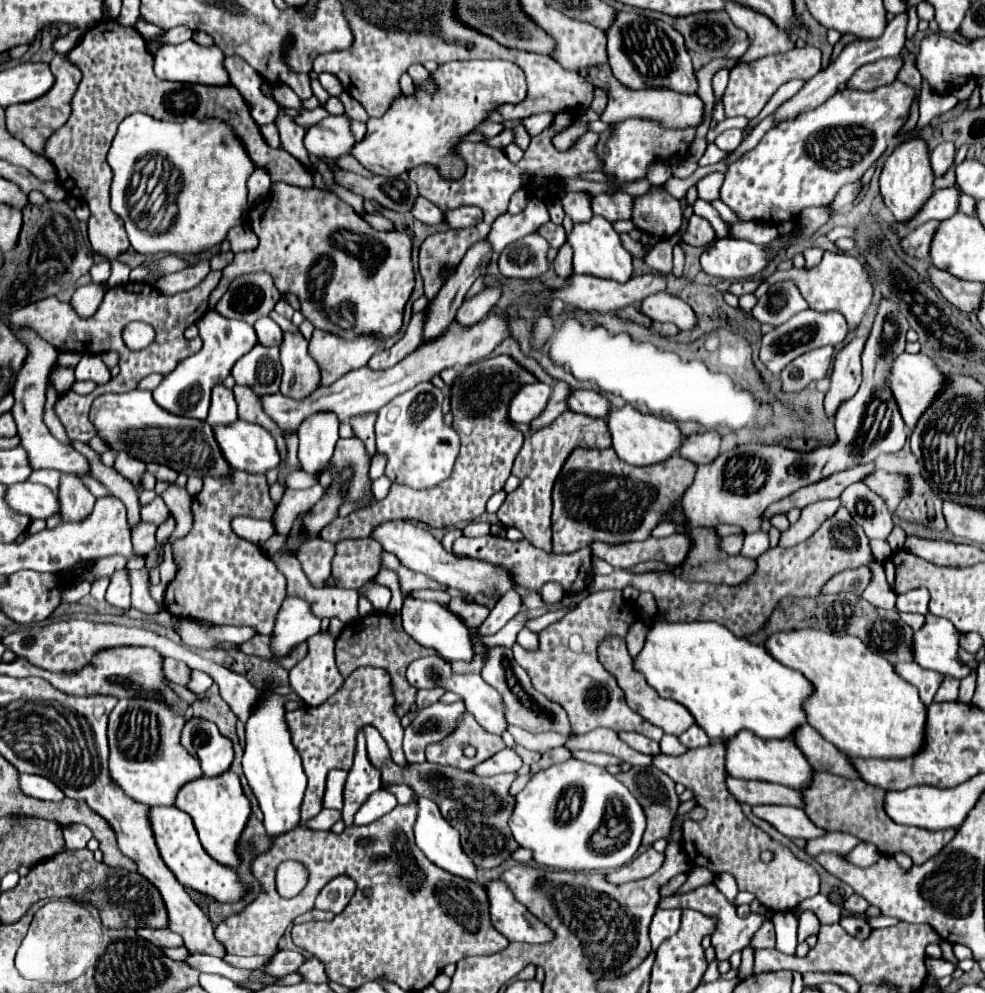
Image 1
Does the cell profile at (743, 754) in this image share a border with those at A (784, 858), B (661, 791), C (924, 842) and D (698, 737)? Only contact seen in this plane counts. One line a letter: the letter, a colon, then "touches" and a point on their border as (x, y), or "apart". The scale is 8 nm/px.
A: touches (725, 758)
B: apart
C: touches (810, 781)
D: apart

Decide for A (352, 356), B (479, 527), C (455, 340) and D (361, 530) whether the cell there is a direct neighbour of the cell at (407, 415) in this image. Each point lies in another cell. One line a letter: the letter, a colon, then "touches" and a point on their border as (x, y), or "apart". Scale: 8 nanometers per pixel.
A: apart
B: apart
C: touches (402, 392)
D: touches (443, 480)

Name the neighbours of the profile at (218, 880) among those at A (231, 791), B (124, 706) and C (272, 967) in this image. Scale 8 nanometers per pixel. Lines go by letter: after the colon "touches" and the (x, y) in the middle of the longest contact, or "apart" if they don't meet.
A: touches (200, 839)
B: touches (161, 805)
C: apart

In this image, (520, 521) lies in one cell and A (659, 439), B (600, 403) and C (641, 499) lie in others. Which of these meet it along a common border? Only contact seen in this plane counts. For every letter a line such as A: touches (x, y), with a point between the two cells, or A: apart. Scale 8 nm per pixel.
A: touches (608, 432)
B: touches (586, 414)
C: touches (554, 483)

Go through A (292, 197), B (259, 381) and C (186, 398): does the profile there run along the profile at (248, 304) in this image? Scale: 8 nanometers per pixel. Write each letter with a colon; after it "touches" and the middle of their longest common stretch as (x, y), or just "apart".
A: touches (250, 273)
B: apart
C: touches (232, 318)

